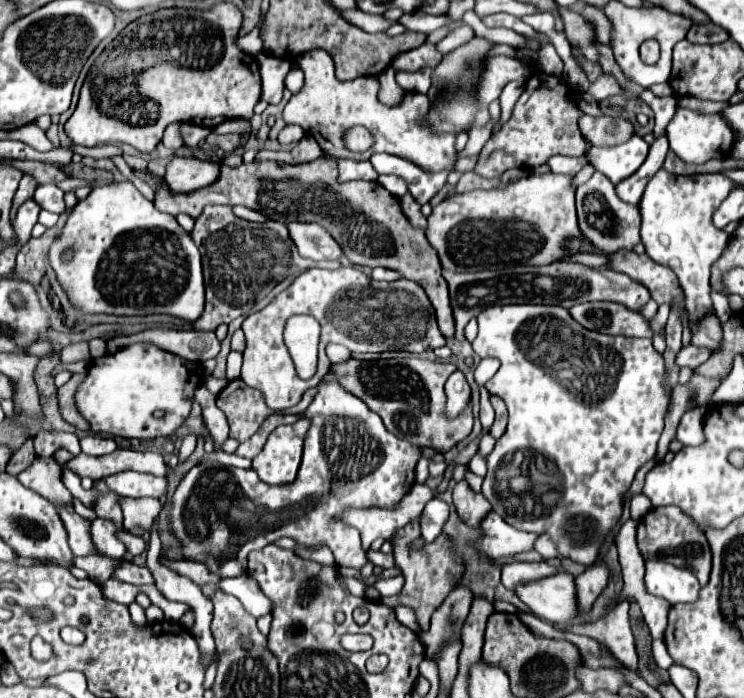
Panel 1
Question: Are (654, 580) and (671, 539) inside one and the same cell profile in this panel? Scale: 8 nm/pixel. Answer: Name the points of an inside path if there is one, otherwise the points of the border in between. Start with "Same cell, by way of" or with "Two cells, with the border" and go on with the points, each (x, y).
Two cells, with the border (646, 561), (650, 559), (663, 560), (663, 562), (673, 564), (673, 566), (690, 570), (694, 572), (702, 587)

